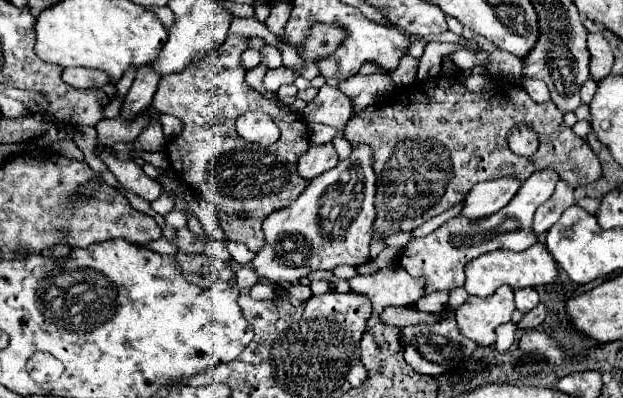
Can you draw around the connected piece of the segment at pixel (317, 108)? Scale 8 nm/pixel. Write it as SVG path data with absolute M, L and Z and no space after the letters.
M322 86L312 102L304 108L306 122L320 122L334 126L336 130L342 130L346 122L352 118L352 106L350 98L342 94L338 88Z

